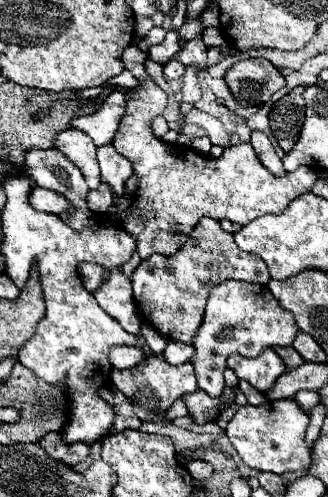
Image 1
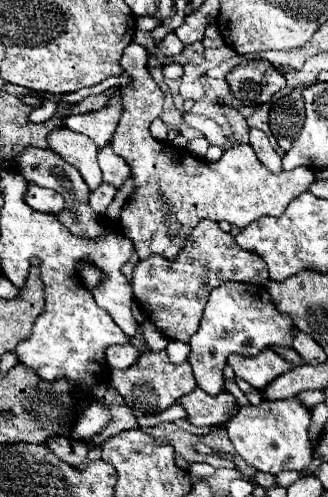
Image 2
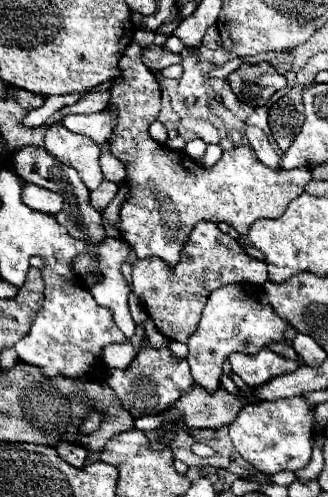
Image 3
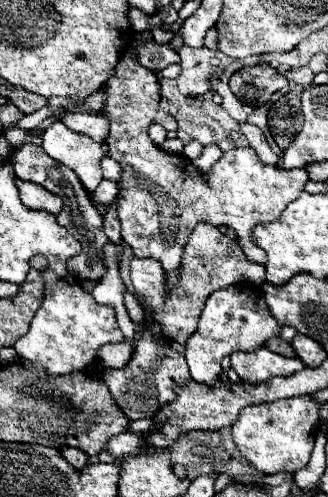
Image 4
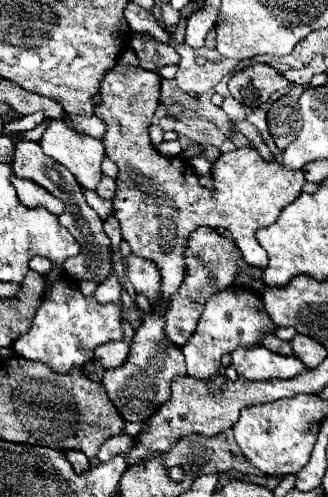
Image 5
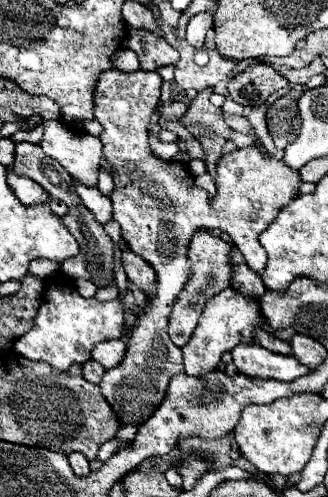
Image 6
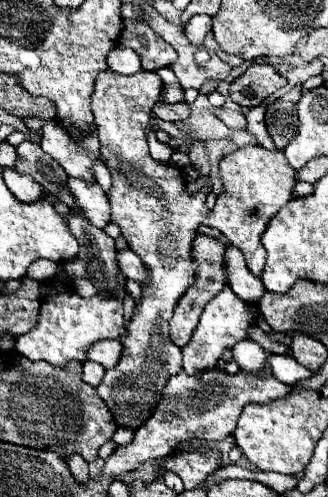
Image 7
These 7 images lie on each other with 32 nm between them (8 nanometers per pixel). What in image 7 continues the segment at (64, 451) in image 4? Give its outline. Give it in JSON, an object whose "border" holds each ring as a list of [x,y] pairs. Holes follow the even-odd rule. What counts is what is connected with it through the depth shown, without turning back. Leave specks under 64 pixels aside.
{"border":[[[72,454],[68,458],[68,466],[72,470],[72,476],[76,476],[76,480],[88,480],[88,462],[80,454]]]}

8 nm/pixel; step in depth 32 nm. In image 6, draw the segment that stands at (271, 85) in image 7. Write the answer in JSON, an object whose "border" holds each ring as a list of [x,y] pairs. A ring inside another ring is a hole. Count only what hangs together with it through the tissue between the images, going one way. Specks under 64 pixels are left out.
{"border":[[[262,62],[248,66],[244,72],[228,80],[228,92],[232,100],[242,106],[260,106],[272,92],[284,86],[288,86],[288,80],[272,66]]]}

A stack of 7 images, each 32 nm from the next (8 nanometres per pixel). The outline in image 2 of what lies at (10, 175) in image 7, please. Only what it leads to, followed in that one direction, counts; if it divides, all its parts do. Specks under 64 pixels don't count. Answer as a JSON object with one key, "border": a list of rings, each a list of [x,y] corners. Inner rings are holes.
{"border":[[[36,184],[28,186],[28,196],[26,202],[30,208],[38,210],[38,212],[48,212],[48,214],[58,214],[64,210],[64,198],[58,192],[52,190],[44,190]]]}

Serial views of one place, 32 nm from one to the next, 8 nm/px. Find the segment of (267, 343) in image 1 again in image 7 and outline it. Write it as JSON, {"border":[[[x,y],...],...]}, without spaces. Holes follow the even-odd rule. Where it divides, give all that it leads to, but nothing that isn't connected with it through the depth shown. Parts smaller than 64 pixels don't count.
{"border":[[[226,286],[218,296],[214,296],[206,304],[190,342],[182,348],[184,372],[190,376],[196,376],[196,374],[206,372],[210,368],[216,368],[222,352],[228,348],[234,348],[234,344],[238,344],[240,340],[246,340],[248,328],[252,328],[252,326],[256,326],[256,306],[246,300],[240,300],[232,292],[232,288]]]}

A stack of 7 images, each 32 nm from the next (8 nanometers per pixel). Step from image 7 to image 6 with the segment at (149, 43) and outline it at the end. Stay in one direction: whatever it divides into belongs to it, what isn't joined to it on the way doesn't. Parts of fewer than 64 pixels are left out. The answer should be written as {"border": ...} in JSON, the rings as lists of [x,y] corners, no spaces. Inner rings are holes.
{"border":[[[128,28],[126,46],[138,54],[142,70],[158,70],[162,66],[178,62],[178,52],[164,38],[158,38],[148,30]]]}

